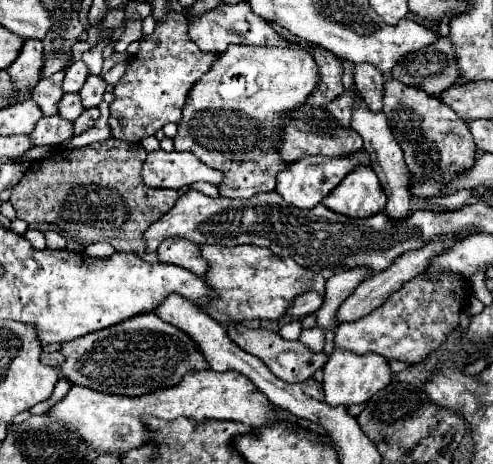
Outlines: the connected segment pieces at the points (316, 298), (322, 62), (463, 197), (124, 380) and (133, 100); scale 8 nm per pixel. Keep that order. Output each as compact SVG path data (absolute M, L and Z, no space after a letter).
M312 290L304 292L304 294L300 294L300 296L296 296L292 300L292 304L286 310L286 316L290 316L292 320L300 320L300 318L304 318L308 314L314 314L322 306L322 300L324 298L320 294L316 294L316 292L312 292Z
M288 42L288 44L304 48L306 52L312 54L314 62L318 64L320 82L306 100L310 106L326 106L330 100L334 100L336 96L340 96L344 92L342 62L338 60L338 56L334 56L332 52L326 52L326 48L318 48L318 46L300 46L298 42Z
M458 190L458 192L454 192L454 194L450 194L450 196L444 196L444 198L430 198L427 199L427 203L432 207L439 208L441 210L458 210L465 205L467 200L470 200L474 196L474 192L470 190L470 192L466 192L466 190Z
M154 312L138 314L110 328L90 332L78 340L62 344L60 354L66 358L60 372L68 382L86 386L104 394L144 396L182 382L184 374L210 370L204 354L196 348L186 332L164 322Z
M170 12L154 30L154 34L140 40L140 50L128 64L128 72L114 86L114 100L110 104L110 136L126 142L140 142L144 136L156 134L168 122L180 122L182 106L188 90L206 74L216 60L214 52L200 52L200 48L186 36L186 16Z

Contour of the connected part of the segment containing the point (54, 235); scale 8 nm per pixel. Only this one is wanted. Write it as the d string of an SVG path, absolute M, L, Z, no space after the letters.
M54 230L46 232L46 246L50 250L64 250L66 248L66 238Z

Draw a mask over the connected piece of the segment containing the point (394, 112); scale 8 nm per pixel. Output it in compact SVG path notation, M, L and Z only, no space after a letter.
M392 76L384 82L384 112L394 138L398 140L406 166L412 174L422 174L426 178L450 180L456 172L470 168L476 160L476 144L468 130L468 124L460 120L452 108L442 104L436 96L422 92L420 88L410 88Z

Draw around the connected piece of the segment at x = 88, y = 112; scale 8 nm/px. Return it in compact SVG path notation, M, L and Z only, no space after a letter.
M86 108L76 120L74 120L74 134L82 134L84 130L88 130L90 126L94 126L94 122L98 120L100 110L98 108Z

